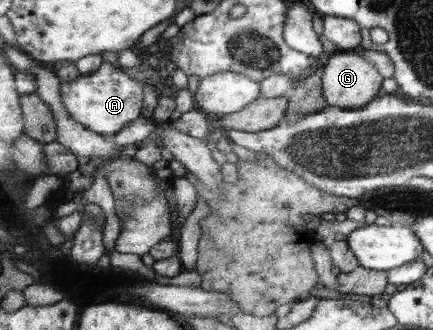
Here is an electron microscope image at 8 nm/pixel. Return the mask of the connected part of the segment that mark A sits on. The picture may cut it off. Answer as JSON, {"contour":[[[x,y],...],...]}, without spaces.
{"contour":[[[104,60],[94,73],[80,74],[75,80],[61,80],[61,97],[65,109],[77,123],[111,138],[128,123],[142,117],[144,84],[136,81],[132,71],[118,68]]]}

